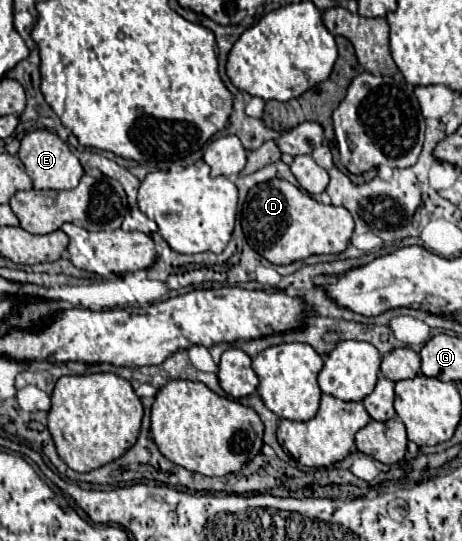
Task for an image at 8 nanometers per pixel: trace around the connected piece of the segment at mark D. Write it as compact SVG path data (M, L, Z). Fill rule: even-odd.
M268 180L250 188L242 206L242 230L248 244L272 264L292 264L312 254L340 254L348 248L354 230L352 214L340 206L326 206L316 202L304 190L288 180ZM272 242L286 242L286 246L272 246Z

